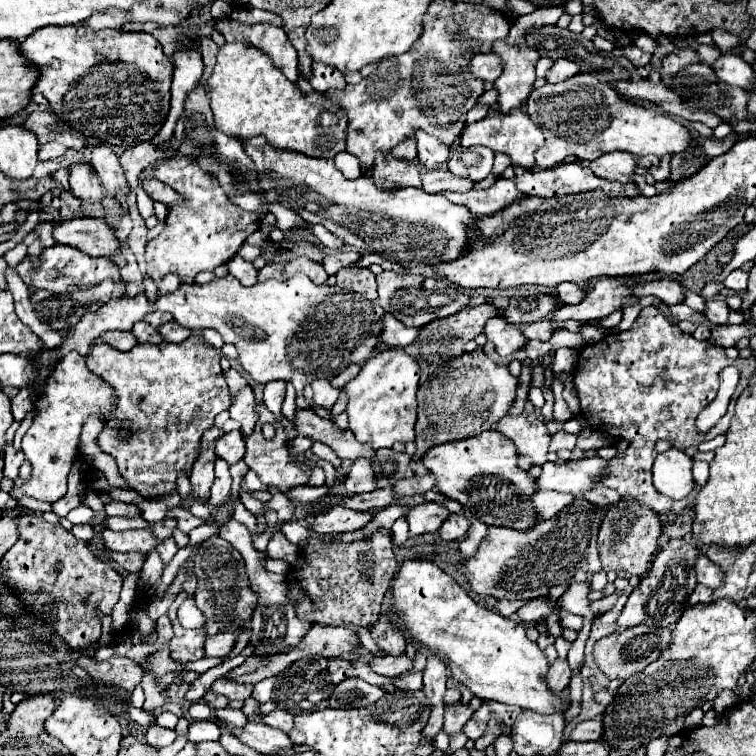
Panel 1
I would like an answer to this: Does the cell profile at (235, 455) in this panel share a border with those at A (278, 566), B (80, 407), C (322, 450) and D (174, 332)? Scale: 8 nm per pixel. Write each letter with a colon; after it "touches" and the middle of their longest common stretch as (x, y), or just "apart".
A: apart
B: apart
C: apart
D: apart

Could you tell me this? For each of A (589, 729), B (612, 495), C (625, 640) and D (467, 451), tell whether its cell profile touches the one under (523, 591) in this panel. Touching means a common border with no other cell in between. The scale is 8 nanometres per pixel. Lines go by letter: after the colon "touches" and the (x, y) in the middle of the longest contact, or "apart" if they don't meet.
A: apart
B: touches (592, 504)
C: apart
D: touches (514, 529)

